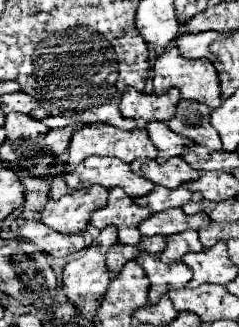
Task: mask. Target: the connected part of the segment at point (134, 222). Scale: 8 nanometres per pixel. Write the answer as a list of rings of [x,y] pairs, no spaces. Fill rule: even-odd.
[[[115,187],[109,191],[109,205],[91,213],[91,225],[103,229],[107,225],[115,225],[119,229],[119,243],[137,245],[141,241],[141,233],[137,225],[151,217],[153,211],[147,207],[139,207],[133,197],[129,197],[123,189]]]

